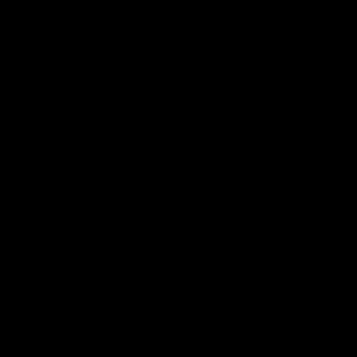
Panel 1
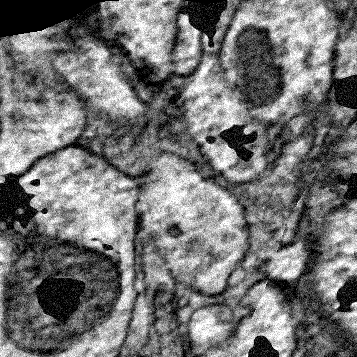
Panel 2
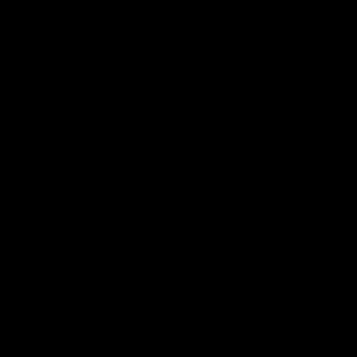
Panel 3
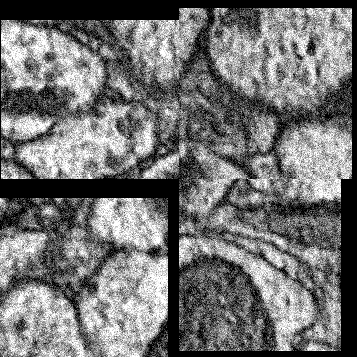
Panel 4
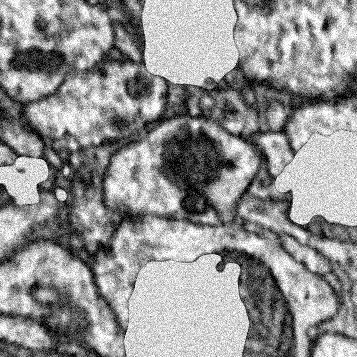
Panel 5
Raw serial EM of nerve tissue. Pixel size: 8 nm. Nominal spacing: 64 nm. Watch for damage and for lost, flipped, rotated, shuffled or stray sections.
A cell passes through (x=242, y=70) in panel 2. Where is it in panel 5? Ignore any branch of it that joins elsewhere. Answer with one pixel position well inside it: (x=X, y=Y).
(x=45, y=33)

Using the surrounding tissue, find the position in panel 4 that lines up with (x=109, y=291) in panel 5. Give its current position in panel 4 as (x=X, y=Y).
(x=95, y=329)

